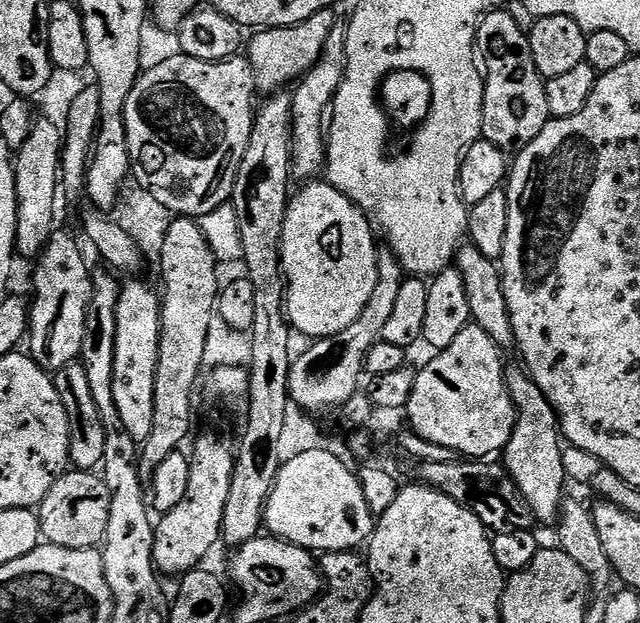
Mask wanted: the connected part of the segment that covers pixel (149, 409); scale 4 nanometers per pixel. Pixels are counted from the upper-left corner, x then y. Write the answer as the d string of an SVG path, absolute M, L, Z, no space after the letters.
M125 284L121 289L119 306L117 307L117 333L115 334L115 374L113 375L113 393L115 394L115 406L119 406L119 418L123 418L123 426L131 438L139 442L144 442L152 434L152 427L155 419L155 384L156 384L156 366L160 354L161 338L161 300L149 288L144 288L141 284Z

